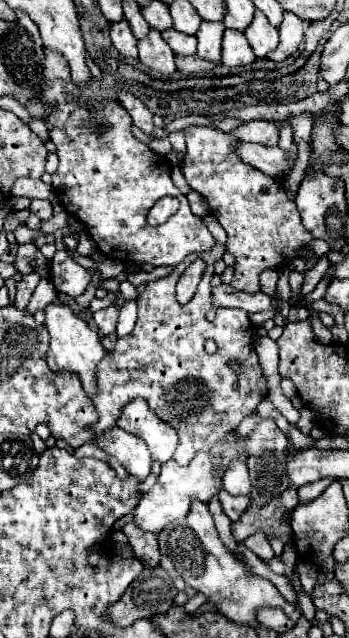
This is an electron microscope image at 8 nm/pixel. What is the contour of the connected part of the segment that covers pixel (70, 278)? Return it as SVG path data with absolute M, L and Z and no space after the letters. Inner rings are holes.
M57 250L53 260L51 260L49 280L53 282L53 286L59 294L77 298L83 294L83 290L91 282L91 274L83 266L79 266L67 254L67 250Z

